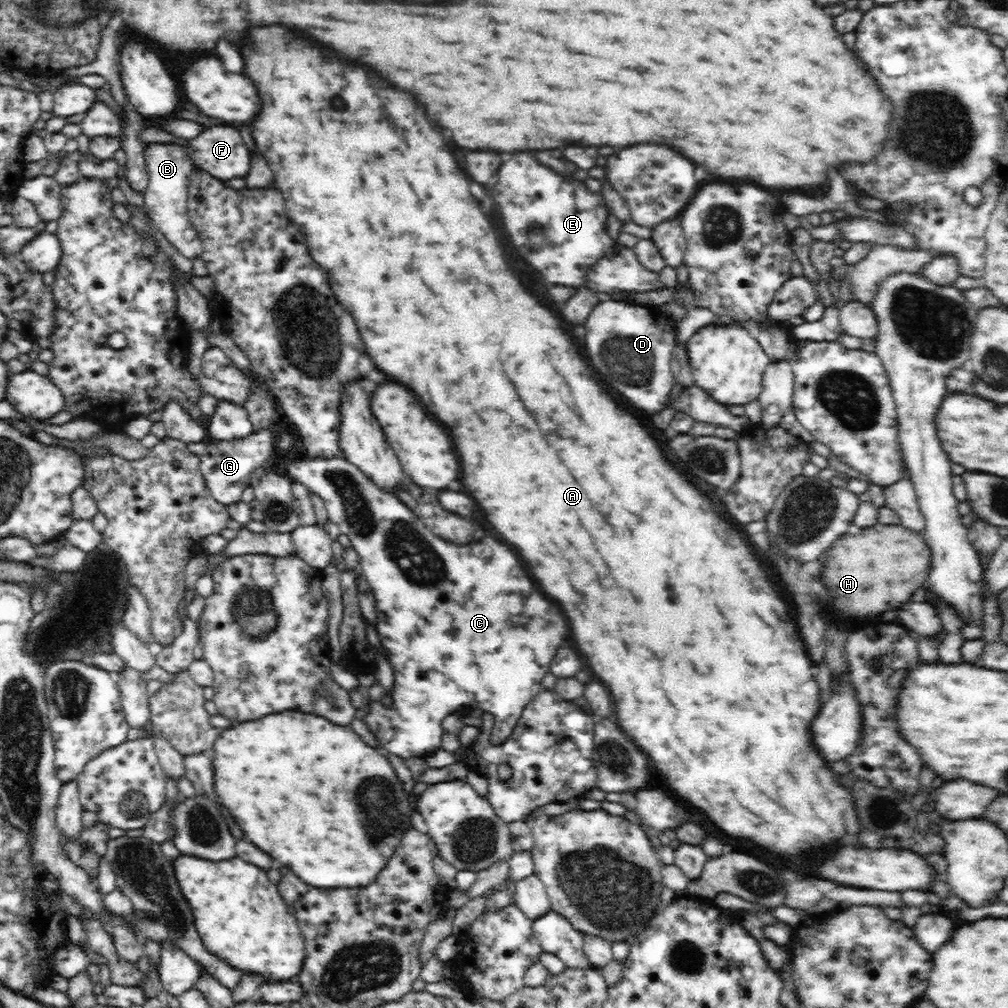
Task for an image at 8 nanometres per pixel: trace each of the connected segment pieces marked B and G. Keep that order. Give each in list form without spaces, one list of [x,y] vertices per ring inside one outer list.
[[[150,143],[143,146],[148,186],[143,192],[145,203],[142,209],[149,215],[153,226],[158,229],[182,256],[193,259],[201,256],[204,247],[197,230],[189,219],[188,190],[190,174],[196,166],[187,151],[176,143]]]
[[[264,428],[238,441],[218,441],[206,446],[201,459],[201,473],[205,477],[207,489],[220,505],[227,506],[240,501],[242,492],[250,486],[250,476],[256,468],[266,467],[266,460],[274,452],[274,442],[279,430]]]

